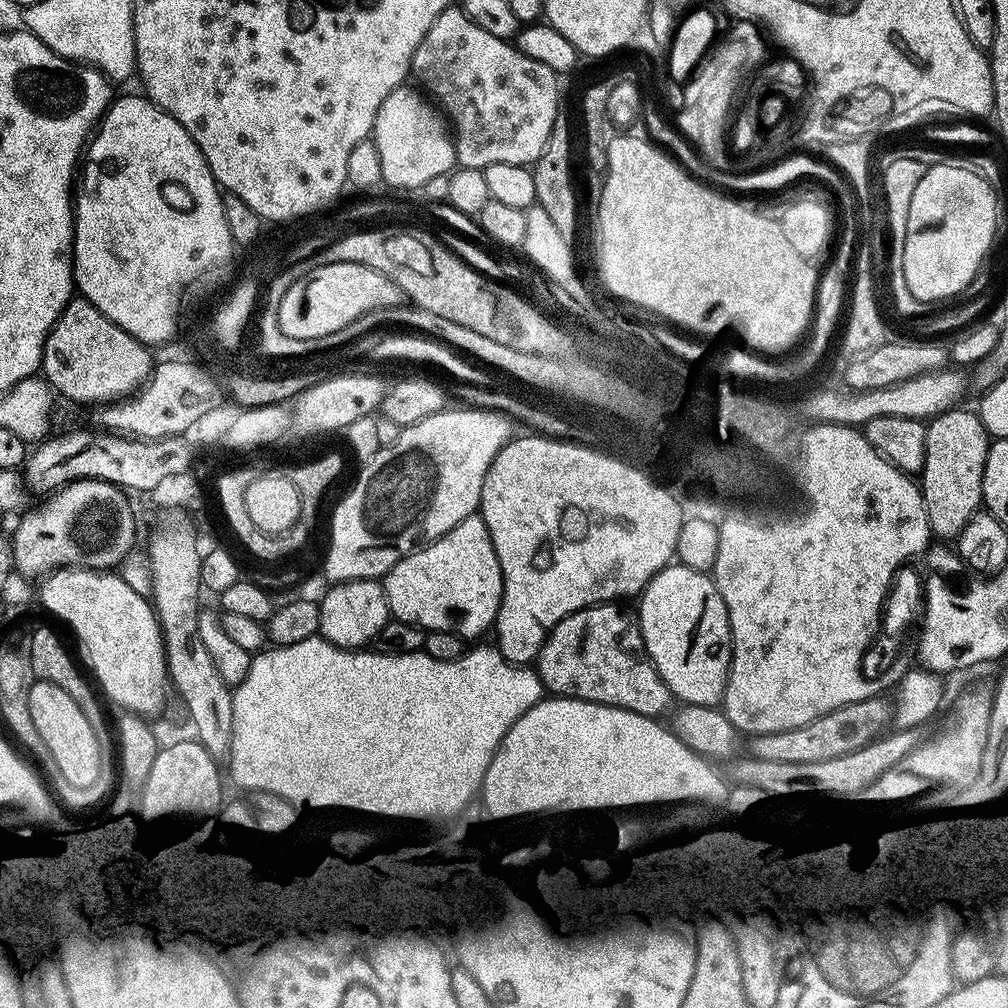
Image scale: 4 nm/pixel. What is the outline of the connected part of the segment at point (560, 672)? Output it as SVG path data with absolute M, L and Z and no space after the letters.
M616 602L592 604L562 618L562 622L555 624L544 639L544 645L541 646L534 661L535 672L553 697L568 696L572 700L589 700L595 704L625 708L643 716L663 717L663 712L667 713L673 707L673 694L658 674L646 650L640 633L639 619L633 613L631 616L626 609L619 608L620 606Z

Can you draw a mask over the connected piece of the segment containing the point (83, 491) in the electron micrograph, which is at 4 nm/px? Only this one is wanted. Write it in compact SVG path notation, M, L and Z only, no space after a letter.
M69 480L45 504L28 512L10 532L14 569L20 576L36 572L39 577L58 568L112 570L137 547L136 522L125 489L105 480Z

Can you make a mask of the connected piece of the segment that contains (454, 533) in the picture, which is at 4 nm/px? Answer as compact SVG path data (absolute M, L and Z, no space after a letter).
M473 514L446 534L401 558L383 577L384 593L388 599L389 613L397 621L404 621L427 631L450 631L458 637L480 636L496 623L498 606L504 589L502 570L498 566L498 554L490 542L490 532L479 514Z

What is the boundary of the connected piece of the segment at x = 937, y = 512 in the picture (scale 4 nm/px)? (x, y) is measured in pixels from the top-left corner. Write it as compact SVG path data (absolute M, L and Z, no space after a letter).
M964 406L949 408L939 416L931 417L926 424L926 454L924 469L918 474L920 493L924 495L924 505L928 515L928 526L933 537L941 536L941 541L952 542L966 526L971 516L981 507L984 499L984 467L988 457L987 447L976 439L987 441L989 434L982 426L979 415L975 411L967 412Z

